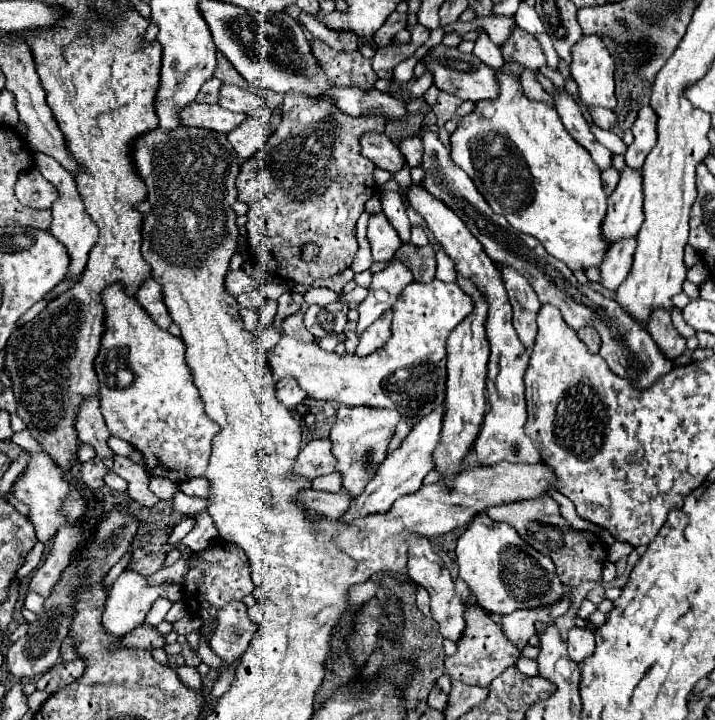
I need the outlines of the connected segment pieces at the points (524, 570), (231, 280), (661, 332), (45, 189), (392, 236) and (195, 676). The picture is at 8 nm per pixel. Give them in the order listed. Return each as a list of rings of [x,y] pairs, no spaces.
[[[477,513],[473,517],[467,531],[459,537],[455,553],[461,579],[469,585],[475,601],[493,615],[509,615],[517,609],[551,605],[565,591],[555,575],[551,557],[535,551],[511,525],[495,521],[487,513]]]
[[[237,269],[237,271],[229,271],[227,277],[225,277],[225,289],[237,297],[241,293],[247,293],[247,291],[253,291],[255,289],[255,281],[243,271],[243,269]]]
[[[655,313],[649,319],[649,329],[651,337],[655,339],[655,343],[659,345],[661,353],[667,359],[677,359],[679,355],[685,353],[687,345],[685,345],[685,337],[679,335],[679,331],[673,327],[671,323],[671,315],[669,313]]]
[[[35,167],[21,173],[15,183],[15,195],[25,207],[31,209],[51,209],[51,205],[59,199],[59,191],[55,189],[55,185],[41,177]]]
[[[385,213],[371,215],[367,239],[371,243],[371,255],[373,255],[375,263],[391,261],[395,251],[401,247],[401,239],[399,239],[397,231],[391,227],[391,223],[387,221]]]
[[[181,665],[181,667],[177,667],[175,671],[177,671],[179,679],[181,679],[187,687],[191,687],[191,689],[199,689],[199,687],[201,687],[201,675],[199,675],[199,671],[197,671],[195,667]]]

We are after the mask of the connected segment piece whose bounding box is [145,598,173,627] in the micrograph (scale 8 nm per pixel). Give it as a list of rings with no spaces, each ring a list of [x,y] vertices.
[[[159,598],[157,599],[149,612],[146,615],[145,623],[157,626],[162,621],[164,621],[164,618],[166,614],[168,613],[169,609],[172,607],[172,602],[170,602],[167,599]]]

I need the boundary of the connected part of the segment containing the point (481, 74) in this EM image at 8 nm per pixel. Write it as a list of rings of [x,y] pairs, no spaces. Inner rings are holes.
[[[439,43],[433,49],[429,49],[429,53],[423,59],[425,59],[427,69],[433,71],[435,85],[441,91],[457,95],[463,101],[469,99],[469,101],[475,101],[475,103],[483,101],[483,99],[497,99],[497,93],[499,93],[497,69],[485,65],[479,57],[475,57],[475,55],[463,55],[463,53],[459,53],[457,47],[445,47],[443,43]]]

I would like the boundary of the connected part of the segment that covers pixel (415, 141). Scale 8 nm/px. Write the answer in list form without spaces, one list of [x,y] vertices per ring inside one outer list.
[[[419,135],[403,139],[399,149],[401,149],[403,157],[409,161],[409,165],[419,165],[423,161],[423,141]]]

